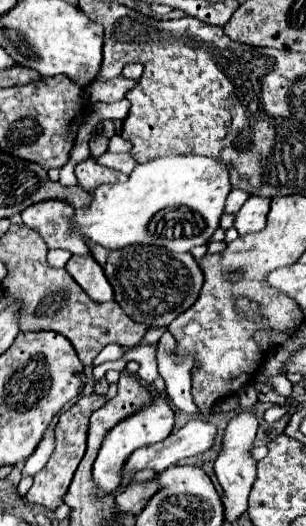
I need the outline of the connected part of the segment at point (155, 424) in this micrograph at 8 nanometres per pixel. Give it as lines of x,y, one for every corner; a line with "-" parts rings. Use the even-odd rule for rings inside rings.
158,379
156,383
152,383
152,387
156,391
160,391
160,397
154,397
152,403
148,407
144,407
142,411
134,413
132,417
120,421
112,431
108,431
108,435
104,437
104,443
102,443
102,449
96,457
96,463
94,463
94,481
98,483
100,489
112,493
116,489
120,489
122,485
122,469
124,469
124,463
128,461
130,453
140,449
140,447
146,447
146,445
152,445
152,443
160,443
164,441
170,433
172,433
172,425
174,425
174,413
166,401
166,389
164,389
164,379

